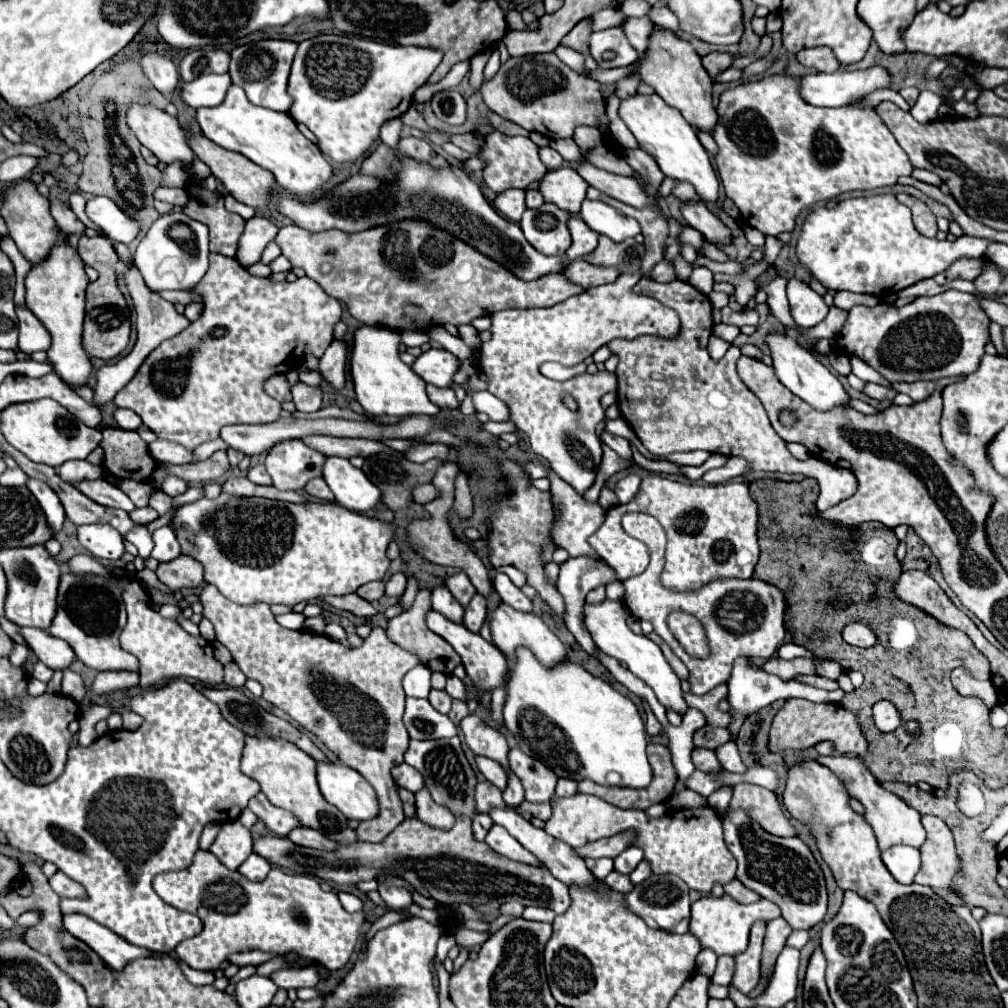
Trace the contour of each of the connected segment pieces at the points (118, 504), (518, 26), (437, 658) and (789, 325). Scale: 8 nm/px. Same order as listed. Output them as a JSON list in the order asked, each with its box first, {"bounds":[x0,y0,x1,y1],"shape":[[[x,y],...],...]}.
[{"bounds":[78,480,134,512],"shape":[[[86,480],[78,484],[78,490],[82,494],[86,494],[88,498],[92,498],[96,504],[106,506],[106,508],[120,508],[126,512],[134,510],[134,502],[114,484],[106,482],[106,480]]]},{"bounds":[506,10,538,30],"shape":[[[510,10],[510,12],[506,14],[506,22],[508,22],[510,30],[534,30],[534,28],[538,26],[538,20],[534,20],[532,24],[524,24],[520,12],[516,12],[516,10]]]},{"bounds":[386,590,460,676],"shape":[[[420,590],[418,596],[416,596],[414,606],[412,606],[408,612],[398,614],[396,618],[392,618],[392,620],[388,622],[386,634],[388,634],[388,638],[390,638],[394,644],[398,644],[398,646],[402,646],[404,650],[416,654],[418,660],[420,660],[420,664],[426,666],[430,672],[442,672],[442,674],[450,676],[450,674],[454,672],[454,668],[460,664],[460,656],[456,654],[456,650],[454,650],[444,638],[440,638],[438,634],[434,634],[434,632],[428,630],[426,618],[424,618],[424,614],[426,614],[428,610],[430,610],[430,590]]]},{"bounds":[762,276,802,332],"shape":[[[776,276],[772,282],[762,284],[762,288],[768,294],[768,306],[770,312],[776,316],[776,320],[784,326],[784,330],[798,330],[802,332],[802,328],[794,322],[790,308],[788,308],[788,298],[786,298],[786,280],[782,276]]]}]

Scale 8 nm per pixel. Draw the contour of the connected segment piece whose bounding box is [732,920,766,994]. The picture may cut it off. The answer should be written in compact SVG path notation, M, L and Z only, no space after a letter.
M764 920L754 922L752 932L750 932L748 950L736 958L736 972L732 978L732 986L744 994L748 994L758 984L764 934L766 934L766 922Z

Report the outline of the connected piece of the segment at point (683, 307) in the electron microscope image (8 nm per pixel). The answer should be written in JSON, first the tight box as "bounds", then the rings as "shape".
{"bounds":[608,276,856,510],"shape":[[[644,276],[636,286],[634,292],[646,294],[662,302],[664,306],[670,306],[678,312],[682,328],[680,336],[674,340],[664,340],[658,336],[640,336],[634,340],[612,340],[608,342],[608,348],[612,354],[618,356],[618,408],[634,434],[640,438],[644,448],[654,454],[672,454],[672,452],[690,452],[690,450],[706,450],[710,454],[720,456],[738,456],[748,462],[750,472],[782,472],[782,474],[802,474],[806,478],[814,478],[820,486],[820,496],[816,502],[818,510],[828,510],[830,506],[836,506],[840,500],[850,498],[850,494],[856,492],[856,476],[840,466],[830,464],[828,460],[820,460],[810,456],[808,460],[794,460],[794,456],[788,452],[786,442],[774,432],[770,426],[770,420],[766,418],[766,410],[762,410],[762,404],[746,386],[742,386],[742,380],[736,374],[736,362],[742,356],[740,347],[730,348],[722,360],[712,360],[706,344],[712,334],[712,304],[710,300],[698,292],[688,282],[676,280],[670,284],[658,284]]]}

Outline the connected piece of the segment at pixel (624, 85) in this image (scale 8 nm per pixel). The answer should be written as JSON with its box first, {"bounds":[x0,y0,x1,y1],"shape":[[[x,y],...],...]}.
{"bounds":[614,72,640,98],"shape":[[[632,72],[632,74],[624,76],[622,80],[618,80],[618,82],[614,84],[614,94],[616,94],[618,98],[628,98],[630,94],[636,94],[638,84],[640,84],[640,76],[638,76],[636,72]]]}

